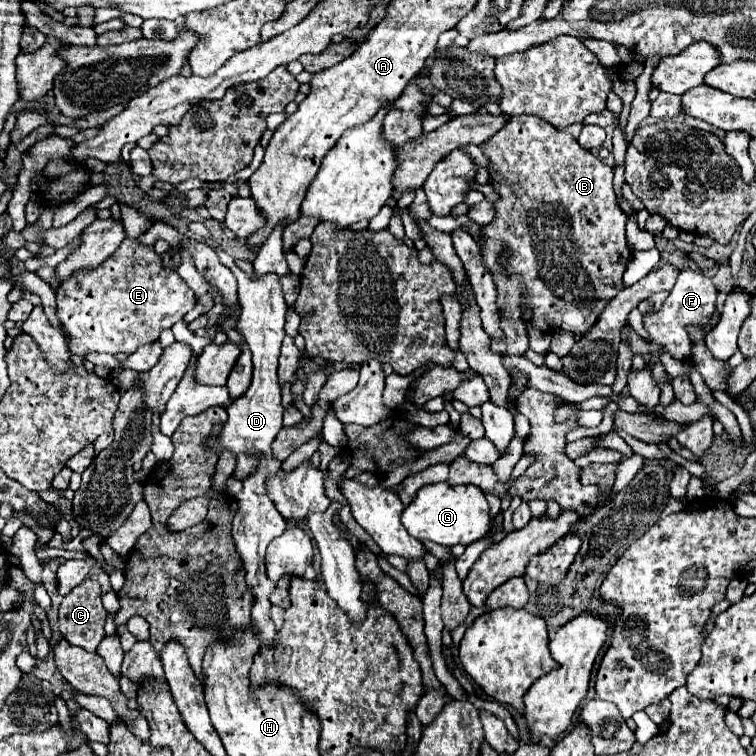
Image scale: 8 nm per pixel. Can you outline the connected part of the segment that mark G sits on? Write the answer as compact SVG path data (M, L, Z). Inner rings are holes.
M448 482L428 484L422 486L412 498L412 502L402 510L402 524L418 540L432 540L444 546L454 544L468 546L484 538L490 530L488 502L484 498L484 492L472 484L458 484L458 486L452 486Z

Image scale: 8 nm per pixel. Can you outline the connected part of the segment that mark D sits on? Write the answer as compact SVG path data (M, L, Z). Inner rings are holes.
M236 268L234 276L238 278L238 298L242 306L238 330L250 346L252 360L254 360L254 374L252 374L250 388L226 408L228 420L222 424L220 434L210 434L206 438L204 450L216 454L228 450L234 456L244 452L270 456L270 444L282 428L282 414L284 414L284 408L280 404L280 384L278 384L276 370L278 370L280 344L284 340L284 316L288 306L284 302L276 274L268 274L254 282L248 280L248 276L244 272L238 272Z

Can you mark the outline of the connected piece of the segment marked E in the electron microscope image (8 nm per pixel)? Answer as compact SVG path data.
M124 240L120 248L100 264L100 268L92 272L80 272L76 280L66 280L60 284L56 290L56 304L56 316L62 330L66 332L68 352L86 358L90 352L132 354L138 346L156 342L162 330L172 328L186 312L196 306L196 298L188 284L174 270L162 268L162 256L156 254L152 246L142 246L136 240Z

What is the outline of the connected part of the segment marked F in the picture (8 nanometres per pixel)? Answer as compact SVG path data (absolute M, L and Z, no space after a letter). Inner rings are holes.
M682 270L676 286L670 290L668 298L664 300L662 308L654 314L644 316L644 328L650 334L648 340L640 338L638 332L634 332L630 328L630 324L626 324L622 328L622 342L626 342L626 346L632 350L632 354L640 354L646 362L646 366L652 370L652 378L656 380L656 384L662 388L668 382L668 374L666 368L660 360L662 352L668 352L672 358L680 360L680 358L688 358L692 354L692 338L688 332L688 326L698 326L700 330L708 330L710 322L712 322L712 314L716 310L716 288L712 284L712 280L708 276L704 276L702 272L692 272L692 270Z

